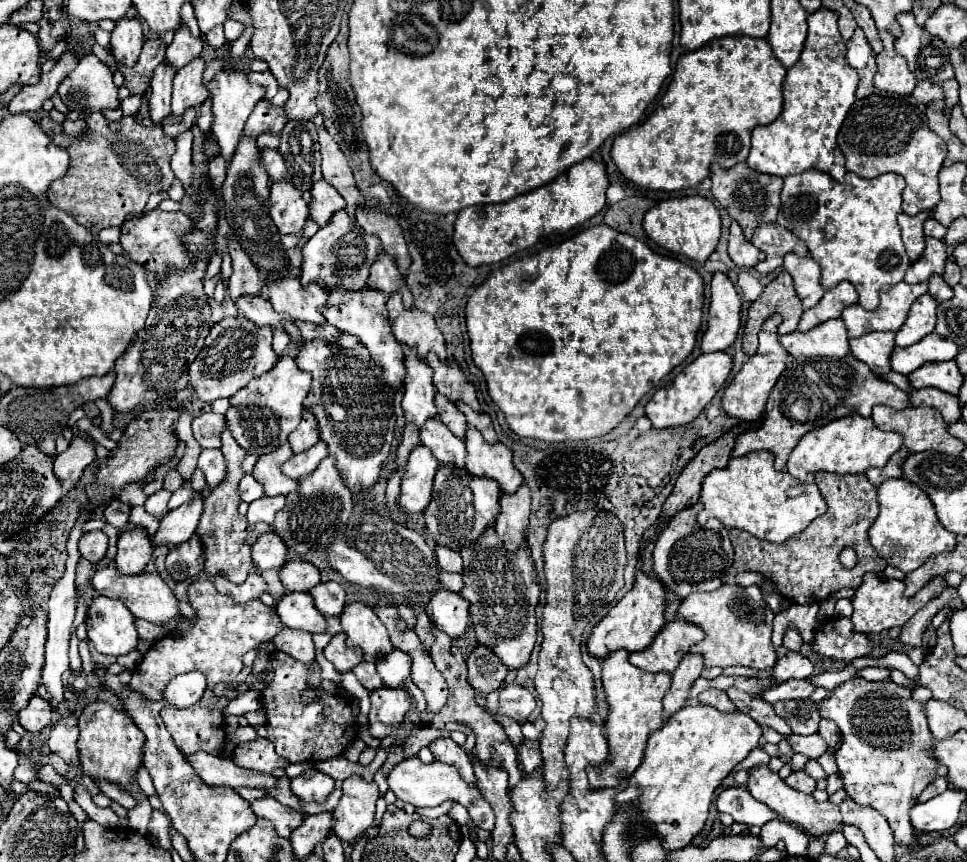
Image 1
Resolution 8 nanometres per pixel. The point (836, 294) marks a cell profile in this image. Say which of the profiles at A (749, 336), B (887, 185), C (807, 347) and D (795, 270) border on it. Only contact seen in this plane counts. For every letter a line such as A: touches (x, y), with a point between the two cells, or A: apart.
A: touches (799, 318)
B: touches (847, 281)
C: touches (817, 324)
D: touches (817, 302)

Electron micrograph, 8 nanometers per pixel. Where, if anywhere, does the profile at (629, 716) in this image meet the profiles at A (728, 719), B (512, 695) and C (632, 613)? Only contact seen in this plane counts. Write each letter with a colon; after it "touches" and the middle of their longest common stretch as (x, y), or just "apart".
A: touches (645, 748)
B: apart
C: touches (615, 650)

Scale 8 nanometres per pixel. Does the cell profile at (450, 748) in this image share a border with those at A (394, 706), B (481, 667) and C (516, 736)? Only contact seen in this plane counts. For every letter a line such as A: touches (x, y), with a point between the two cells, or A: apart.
A: apart
B: apart
C: apart

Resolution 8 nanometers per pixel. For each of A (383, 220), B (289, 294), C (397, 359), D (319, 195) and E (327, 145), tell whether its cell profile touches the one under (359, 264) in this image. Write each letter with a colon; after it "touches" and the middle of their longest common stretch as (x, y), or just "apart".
A: touches (370, 234)
B: touches (311, 284)
C: touches (346, 290)
D: touches (331, 217)
E: touches (349, 216)

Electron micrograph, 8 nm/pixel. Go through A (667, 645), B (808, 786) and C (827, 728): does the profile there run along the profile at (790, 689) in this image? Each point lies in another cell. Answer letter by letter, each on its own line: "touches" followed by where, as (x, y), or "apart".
A: apart
B: apart
C: apart

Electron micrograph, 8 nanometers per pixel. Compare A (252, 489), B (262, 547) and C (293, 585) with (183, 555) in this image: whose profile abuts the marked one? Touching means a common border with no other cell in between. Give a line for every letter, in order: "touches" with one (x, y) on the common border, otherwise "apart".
A: apart
B: apart
C: apart

